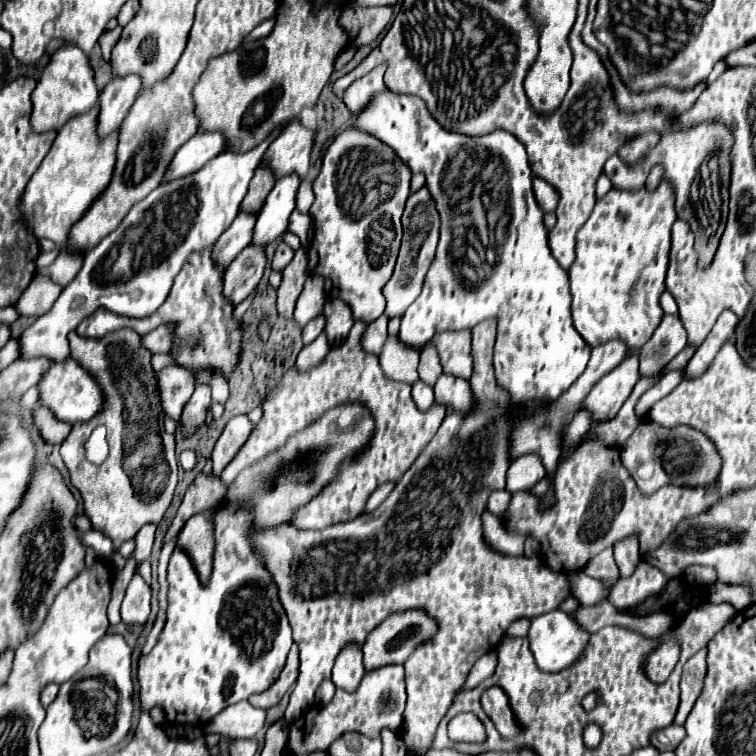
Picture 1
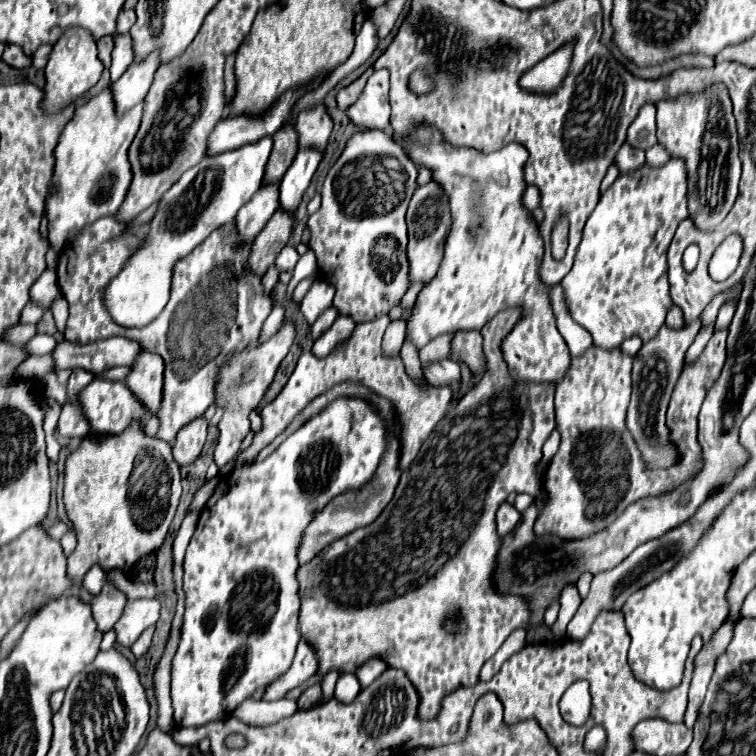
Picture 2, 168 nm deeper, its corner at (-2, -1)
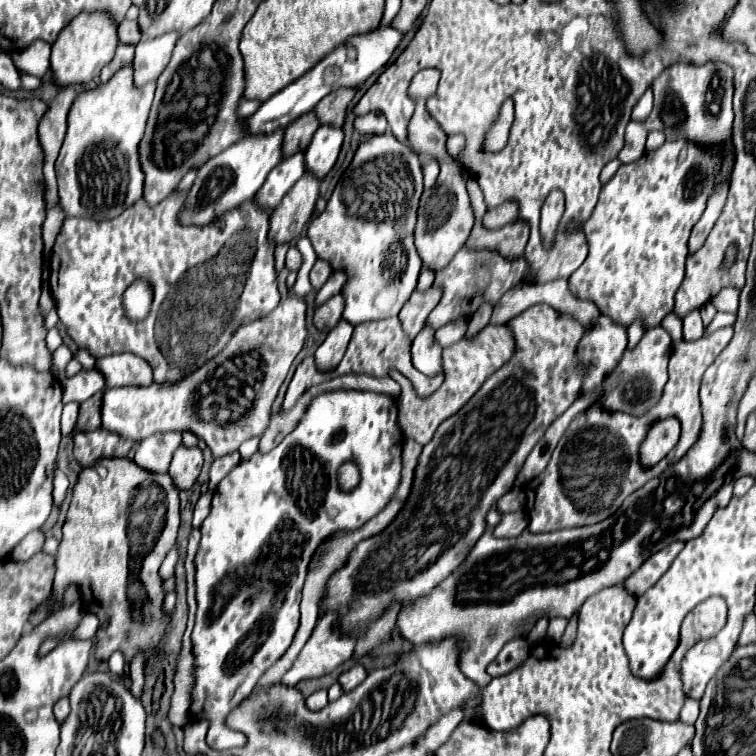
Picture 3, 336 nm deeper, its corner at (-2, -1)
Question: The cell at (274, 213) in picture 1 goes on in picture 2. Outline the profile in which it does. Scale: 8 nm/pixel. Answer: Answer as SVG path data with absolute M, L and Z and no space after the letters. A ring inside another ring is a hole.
M300 149L294 157L292 165L288 167L284 179L280 181L280 209L292 213L298 209L304 191L310 185L312 175L318 169L322 153L314 149Z

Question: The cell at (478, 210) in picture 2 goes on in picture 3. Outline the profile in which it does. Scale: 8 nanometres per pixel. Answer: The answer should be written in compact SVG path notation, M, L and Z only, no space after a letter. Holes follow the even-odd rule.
M466 247L460 249L444 269L436 271L434 285L442 287L444 295L440 303L434 307L434 311L428 315L426 325L436 331L458 317L472 315L480 307L480 303L498 303L500 295L504 295L506 289L522 281L524 271L526 271L526 259L506 261L496 251L470 251Z

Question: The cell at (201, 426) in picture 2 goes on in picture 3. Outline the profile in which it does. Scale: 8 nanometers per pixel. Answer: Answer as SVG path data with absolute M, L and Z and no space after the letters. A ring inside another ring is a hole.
M180 445L168 469L168 475L172 477L174 487L178 491L190 489L196 483L200 471L202 471L202 451L198 447L188 449Z

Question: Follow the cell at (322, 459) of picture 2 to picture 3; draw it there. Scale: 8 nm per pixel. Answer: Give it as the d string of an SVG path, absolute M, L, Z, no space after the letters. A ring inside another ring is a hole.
M352 389L326 391L310 403L296 429L276 449L266 455L254 453L218 483L210 515L202 523L202 541L196 555L198 613L192 643L198 669L190 709L192 719L210 721L206 742L212 749L222 751L246 743L243 733L224 727L224 719L252 693L264 671L290 647L300 623L298 607L306 569L316 547L336 531L360 529L392 501L402 479L404 445L396 417L396 399L390 395ZM346 461L358 463L362 475L360 485L352 493L342 493L336 481L336 471ZM258 565L276 565L276 589L270 579L256 573Z

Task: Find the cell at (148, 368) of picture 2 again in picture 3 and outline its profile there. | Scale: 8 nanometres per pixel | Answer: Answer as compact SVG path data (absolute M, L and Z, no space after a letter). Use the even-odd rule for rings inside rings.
M112 355L98 359L96 369L104 375L104 387L148 385L154 381L148 363L144 363L144 359L136 359L136 355Z

